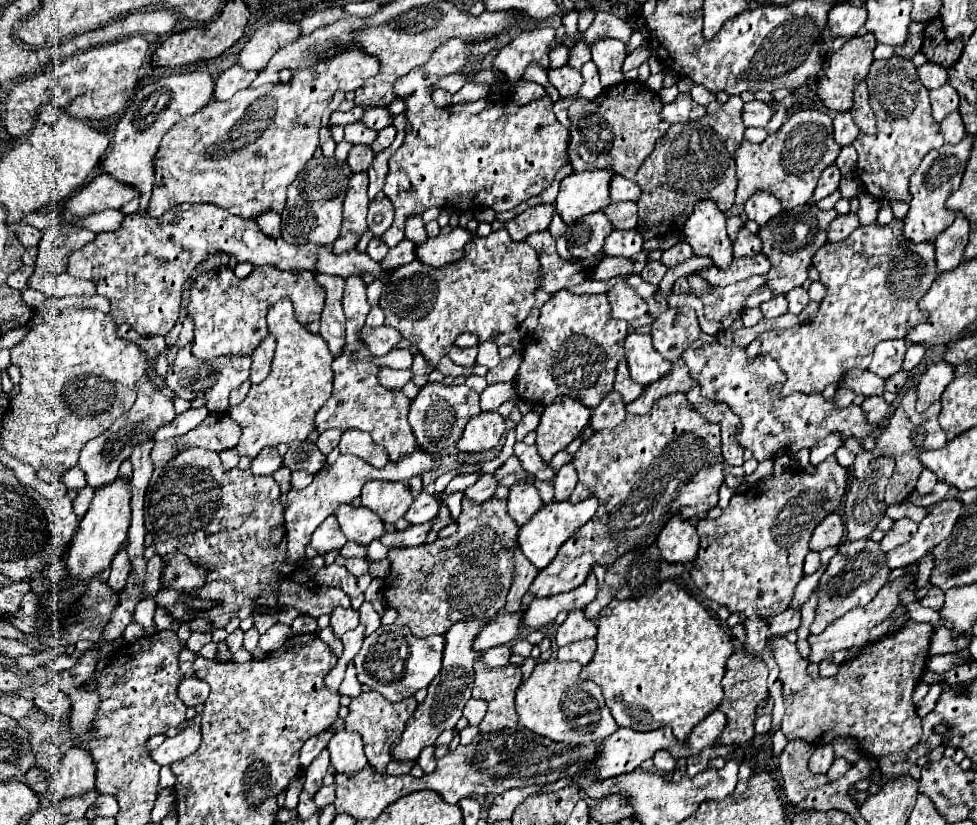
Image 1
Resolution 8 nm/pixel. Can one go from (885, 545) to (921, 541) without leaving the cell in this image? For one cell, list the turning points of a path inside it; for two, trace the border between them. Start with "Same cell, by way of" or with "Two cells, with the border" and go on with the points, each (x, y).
Two cells, with the border (886, 554), (896, 548), (896, 546), (908, 542), (917, 532), (919, 523)

